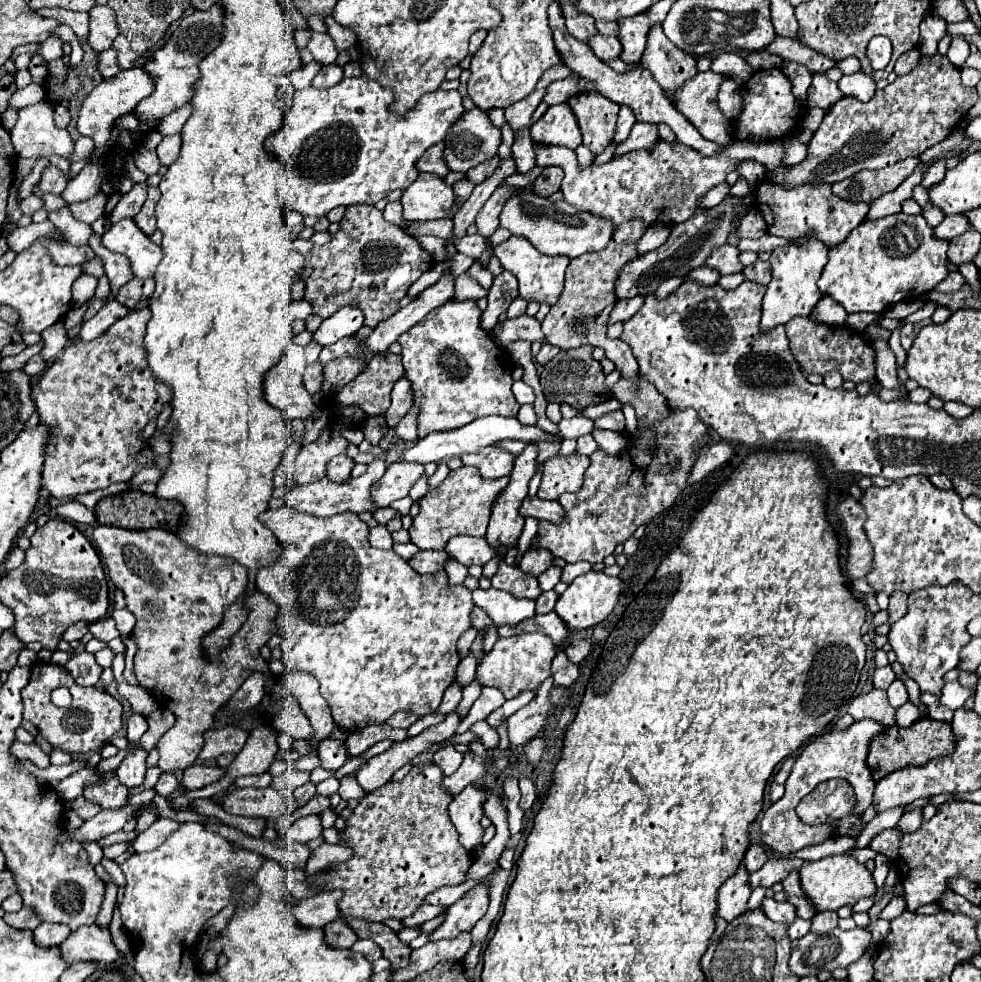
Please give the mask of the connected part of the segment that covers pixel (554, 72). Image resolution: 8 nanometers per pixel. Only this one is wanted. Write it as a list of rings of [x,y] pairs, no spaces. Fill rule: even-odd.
[[[556,65],[556,67],[550,67],[546,73],[542,73],[542,77],[540,77],[540,81],[538,81],[536,89],[544,89],[544,87],[548,87],[548,85],[550,85],[550,83],[554,83],[554,81],[566,79],[568,75],[570,75],[570,69],[566,69],[564,65]]]

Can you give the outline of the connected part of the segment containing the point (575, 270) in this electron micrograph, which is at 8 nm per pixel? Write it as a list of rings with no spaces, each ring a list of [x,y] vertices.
[[[640,221],[622,223],[620,229],[612,235],[610,245],[606,249],[572,259],[566,269],[564,291],[560,293],[558,301],[550,305],[550,313],[542,321],[542,331],[550,345],[556,345],[560,349],[574,349],[580,345],[602,347],[606,351],[606,357],[620,371],[622,379],[632,381],[636,385],[640,383],[638,361],[634,361],[630,347],[622,339],[608,339],[606,325],[608,325],[610,311],[618,301],[618,297],[614,297],[614,281],[618,281],[618,273],[622,271],[622,265],[628,265],[630,261],[634,261],[634,257],[638,257],[636,241],[644,235],[644,231],[646,229]]]

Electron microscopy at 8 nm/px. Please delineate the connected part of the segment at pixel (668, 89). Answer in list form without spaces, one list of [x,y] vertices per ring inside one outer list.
[[[654,27],[648,35],[648,45],[642,55],[642,67],[654,75],[666,97],[672,97],[686,81],[698,75],[696,57],[682,53],[682,49],[666,39],[662,29],[658,27]]]

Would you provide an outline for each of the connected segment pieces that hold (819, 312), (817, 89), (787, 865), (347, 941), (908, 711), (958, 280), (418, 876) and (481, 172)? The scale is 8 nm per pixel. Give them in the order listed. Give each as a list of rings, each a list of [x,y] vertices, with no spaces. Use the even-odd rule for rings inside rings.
[[[822,297],[808,317],[812,317],[814,321],[820,319],[818,323],[826,323],[826,325],[844,325],[848,313],[836,301],[830,301],[830,297]]]
[[[822,73],[812,75],[812,85],[808,89],[808,107],[828,109],[836,101],[840,101],[840,97],[842,97],[842,91],[838,89],[836,83],[828,81]]]
[[[772,857],[764,863],[764,867],[756,873],[750,875],[750,885],[752,887],[772,887],[774,883],[786,879],[786,873],[790,873],[790,869],[798,869],[804,865],[806,861],[804,859],[798,859],[798,857]]]
[[[338,917],[330,925],[326,925],[324,931],[326,931],[326,943],[336,949],[350,949],[358,941],[356,933],[350,931],[350,925],[346,925],[346,921],[342,921],[342,917]]]
[[[908,701],[906,705],[902,705],[902,707],[896,709],[896,725],[898,727],[910,727],[914,721],[918,721],[920,717],[924,717],[926,713],[928,713],[928,707],[924,707],[924,711],[922,711],[918,705],[914,705],[912,701]]]
[[[954,271],[954,273],[948,273],[948,277],[936,285],[936,291],[940,291],[940,293],[952,291],[954,293],[956,289],[962,289],[962,287],[964,287],[964,277],[958,271]]]
[[[418,763],[412,767],[412,771],[402,779],[402,781],[390,781],[386,783],[384,787],[376,789],[374,793],[368,793],[360,805],[354,809],[354,815],[348,819],[348,829],[344,831],[344,843],[348,843],[352,849],[354,849],[354,857],[346,863],[340,863],[340,865],[334,865],[334,867],[328,867],[330,873],[326,875],[314,875],[312,879],[312,885],[320,885],[320,883],[326,883],[328,889],[342,889],[344,891],[344,897],[340,899],[340,911],[346,913],[346,917],[362,917],[366,921],[378,921],[378,923],[384,923],[386,919],[406,919],[410,917],[424,901],[424,897],[428,893],[432,893],[434,889],[438,889],[440,885],[460,885],[466,877],[466,871],[468,867],[472,865],[472,855],[464,851],[464,847],[460,845],[458,841],[458,833],[456,833],[456,827],[454,823],[450,821],[450,815],[448,815],[448,805],[452,801],[452,795],[444,789],[442,785],[442,771],[434,765],[434,763]]]
[[[498,157],[494,159],[488,159],[486,163],[482,165],[476,165],[474,169],[470,169],[466,175],[472,183],[482,183],[486,177],[490,177],[490,173],[494,173],[494,167],[498,167]]]

